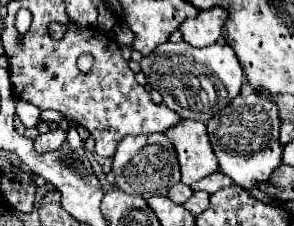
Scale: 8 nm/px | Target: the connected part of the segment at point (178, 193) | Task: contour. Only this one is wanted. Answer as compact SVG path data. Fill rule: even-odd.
M178 183L178 185L174 185L174 187L170 189L168 199L172 199L174 203L186 203L186 201L192 197L192 193L194 193L194 191L192 191L188 185Z

